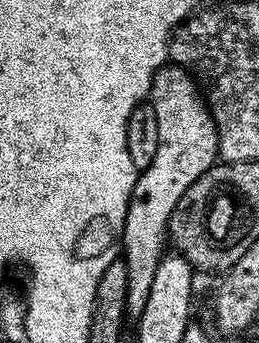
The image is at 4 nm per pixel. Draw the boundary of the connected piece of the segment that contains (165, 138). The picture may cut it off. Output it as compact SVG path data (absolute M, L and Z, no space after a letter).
M167 64L157 72L154 73L154 79L150 85L150 93L148 95L148 101L153 106L156 112L156 124L160 124L160 148L156 148L156 157L152 160L152 164L148 164L146 170L141 171L136 180L136 184L132 188L130 193L130 199L128 200L128 212L126 213L126 219L124 220L124 228L122 229L122 237L120 239L120 258L121 261L126 263L126 313L131 319L136 320L144 312L144 304L148 300L148 292L152 292L152 279L156 276L156 268L160 264L160 260L164 256L164 249L162 250L162 242L167 241L168 227L170 225L170 217L172 212L176 208L176 204L180 204L180 196L184 196L184 192L188 192L188 188L196 181L205 170L210 169L215 165L218 158L218 129L214 126L214 117L210 114L210 107L206 104L206 99L198 85L195 82L193 76L187 72L182 66L175 66L173 64Z

